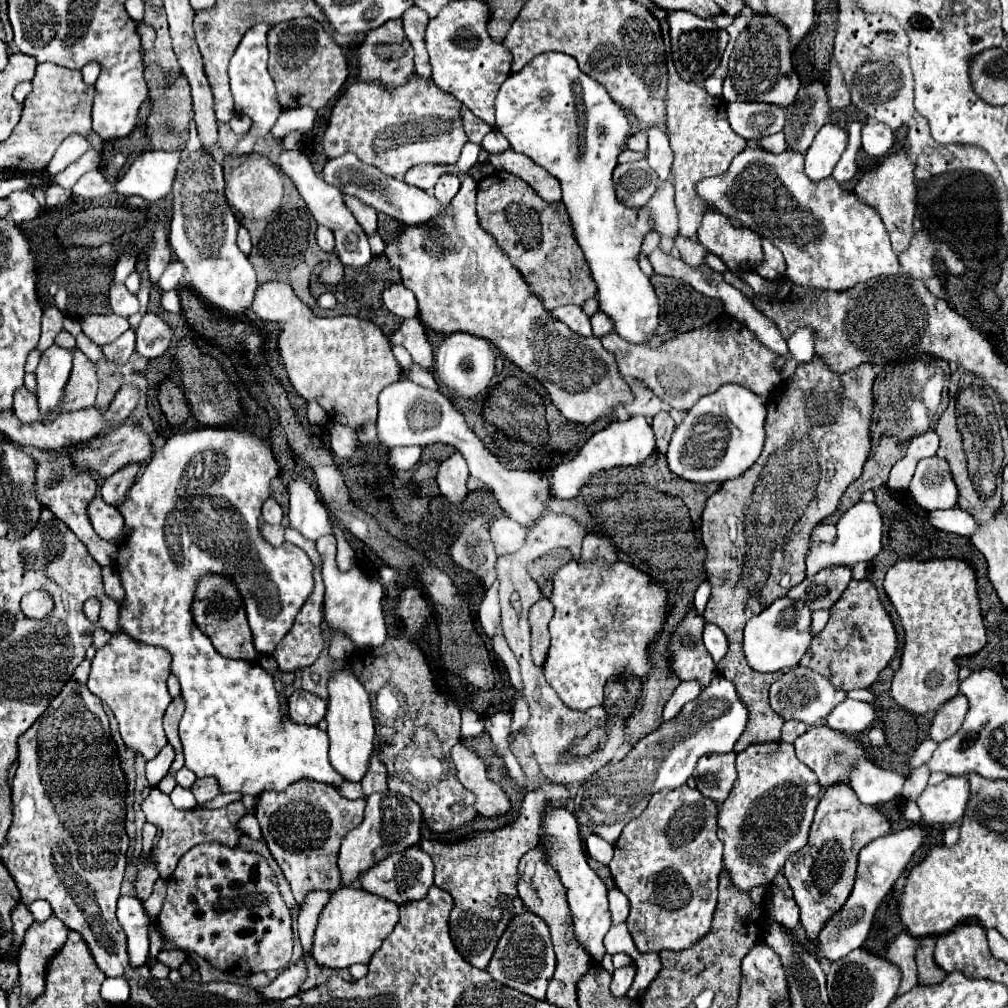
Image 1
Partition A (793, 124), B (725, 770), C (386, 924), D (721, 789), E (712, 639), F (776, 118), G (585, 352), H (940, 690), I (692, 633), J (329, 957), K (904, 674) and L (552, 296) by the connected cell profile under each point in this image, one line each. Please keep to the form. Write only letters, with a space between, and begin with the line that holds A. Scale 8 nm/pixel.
A
B D
C J
E
F
G
H K
I
L

